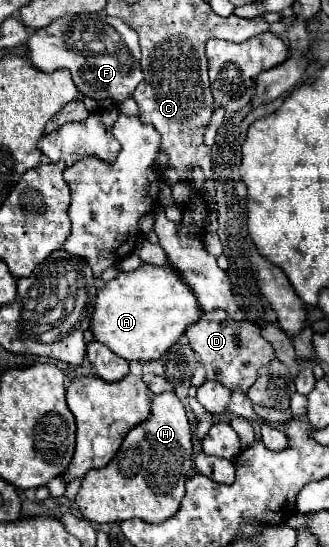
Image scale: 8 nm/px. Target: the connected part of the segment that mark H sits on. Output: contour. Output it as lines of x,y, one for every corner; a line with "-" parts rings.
159,394
153,398
151,418
137,424
125,436
115,458
107,466
99,470
89,470
83,476
83,484
81,490
77,492
75,502
83,518
93,524
115,524
131,518
139,518
149,524
161,524
179,510
179,504
185,496
185,478
191,466
193,466
193,432
185,416
185,408
175,394

